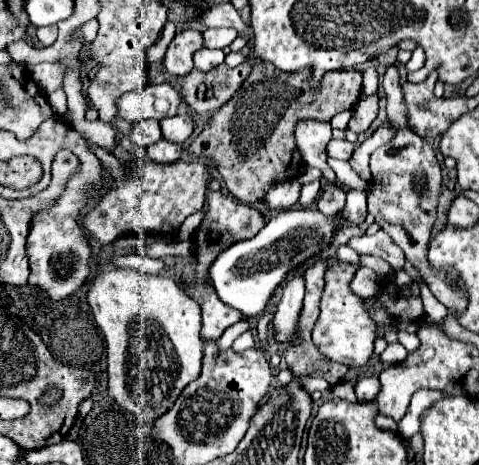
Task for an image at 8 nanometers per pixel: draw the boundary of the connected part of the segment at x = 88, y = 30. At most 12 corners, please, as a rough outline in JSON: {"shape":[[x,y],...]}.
{"shape":[[97,19],[83,23],[77,29],[83,45],[91,43],[99,27]]}

